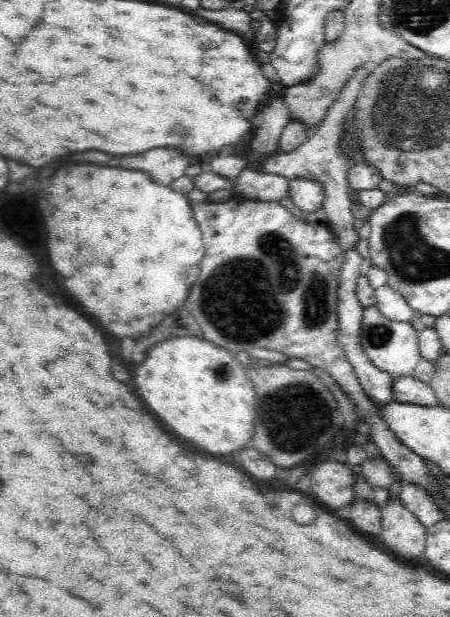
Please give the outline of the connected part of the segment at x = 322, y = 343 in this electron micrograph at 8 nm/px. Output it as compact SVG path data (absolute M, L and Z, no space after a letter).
M237 193L224 202L206 200L192 207L193 217L203 234L205 255L201 260L200 275L186 298L186 308L192 312L192 316L196 316L203 338L234 354L250 353L255 348L269 349L286 354L290 361L295 358L305 360L314 368L328 371L354 403L359 420L370 425L370 440L377 446L380 456L399 474L400 480L434 490L434 475L430 475L424 459L401 444L388 429L381 412L364 392L354 367L339 344L337 289L344 253L327 222L305 222L280 203L248 200Z

